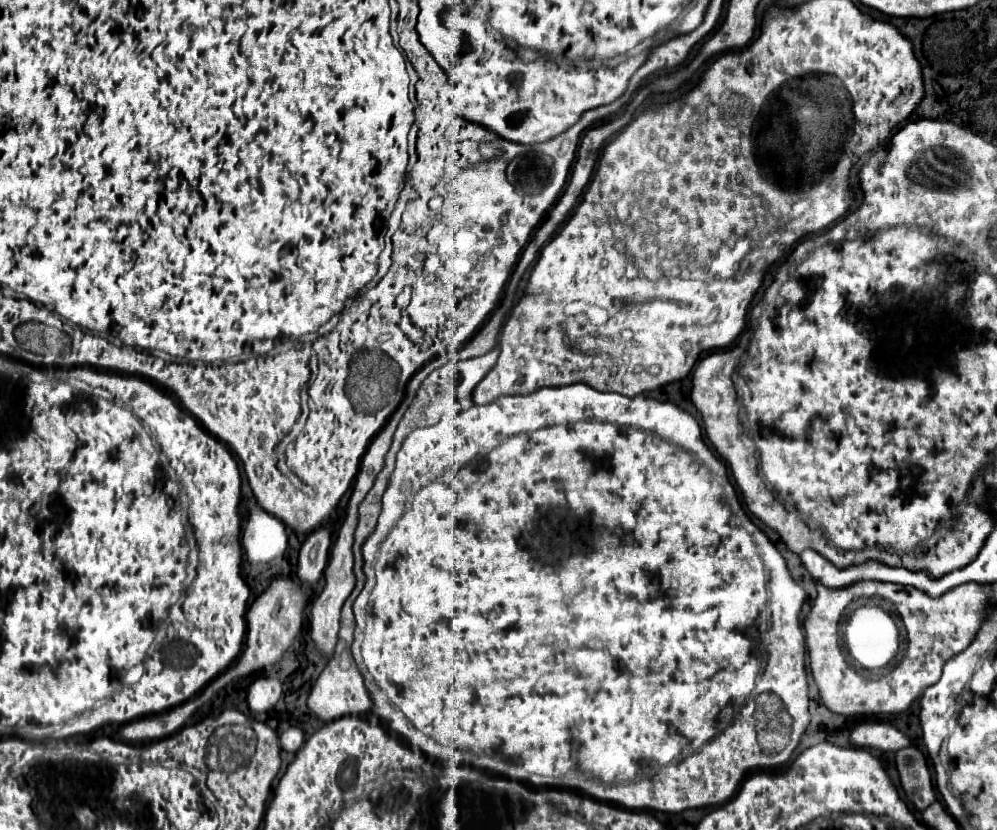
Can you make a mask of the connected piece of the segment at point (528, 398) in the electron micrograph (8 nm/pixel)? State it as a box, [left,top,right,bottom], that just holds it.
[352,384,810,812]

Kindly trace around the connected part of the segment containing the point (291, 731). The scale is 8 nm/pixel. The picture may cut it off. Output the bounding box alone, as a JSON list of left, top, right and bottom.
[280,728,304,752]

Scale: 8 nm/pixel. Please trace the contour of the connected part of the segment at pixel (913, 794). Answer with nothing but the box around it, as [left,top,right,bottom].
[896,746,936,812]

